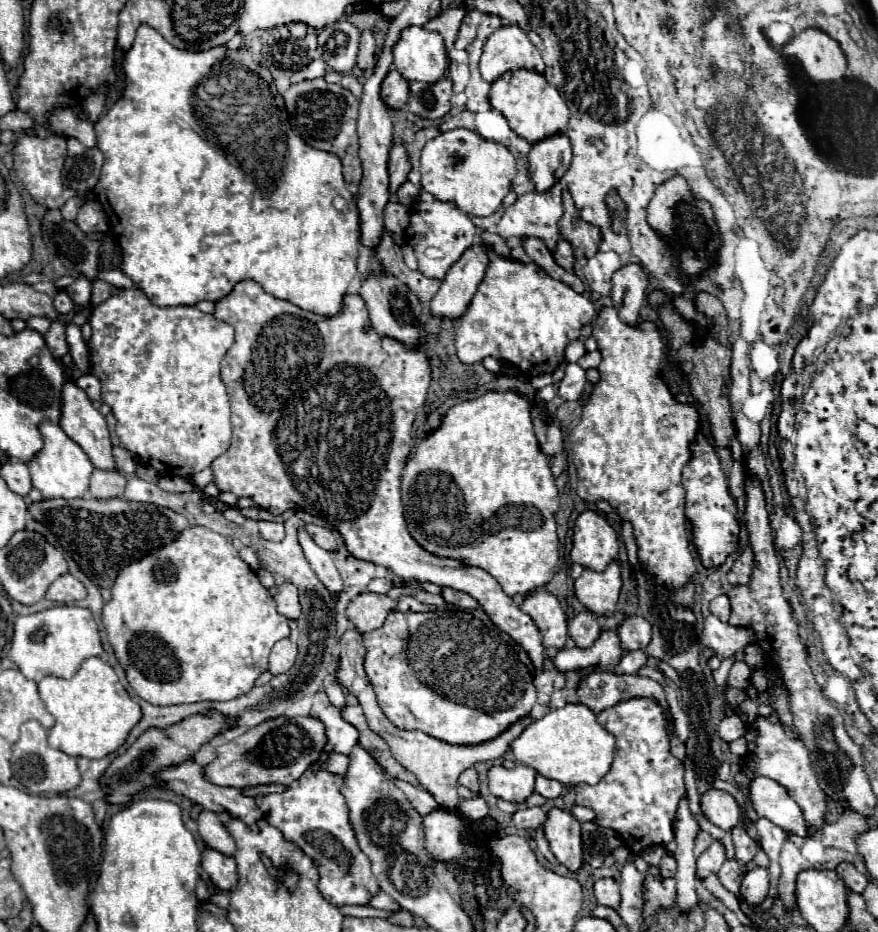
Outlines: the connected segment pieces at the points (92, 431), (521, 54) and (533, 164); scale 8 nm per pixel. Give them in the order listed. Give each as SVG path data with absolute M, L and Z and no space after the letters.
M72 382L64 384L60 428L88 454L88 458L92 460L94 468L116 470L116 462L114 462L114 456L112 456L112 442L110 442L110 432L108 432L106 418L94 408L94 404L88 400L86 392L82 388L78 388L76 384L72 384Z
M502 26L484 44L484 52L480 58L480 74L486 82L492 84L504 72L520 68L544 74L546 66L540 52L534 50L528 34L520 26Z
M554 134L536 142L528 154L528 172L538 192L550 190L568 170L572 146L566 134Z

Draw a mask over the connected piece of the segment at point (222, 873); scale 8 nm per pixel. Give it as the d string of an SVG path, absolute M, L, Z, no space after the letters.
M206 848L204 856L202 856L202 868L220 890L230 892L230 890L236 888L238 872L236 872L234 858Z

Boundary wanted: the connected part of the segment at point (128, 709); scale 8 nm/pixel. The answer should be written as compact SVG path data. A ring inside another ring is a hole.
M112 652L88 658L72 678L46 676L38 682L40 698L48 712L56 718L56 724L48 732L48 744L68 756L104 758L120 748L128 732L140 722L140 706L130 698L126 688L118 680L117 670L123 670Z

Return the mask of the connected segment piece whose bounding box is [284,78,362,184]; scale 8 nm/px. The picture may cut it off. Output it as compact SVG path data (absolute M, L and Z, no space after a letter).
M324 78L304 80L300 84L290 86L284 92L284 104L294 122L290 122L292 130L312 148L332 152L342 160L344 180L358 184L362 178L362 166L358 158L358 134L356 134L356 118L358 118L358 100L350 90L340 84L328 84Z

